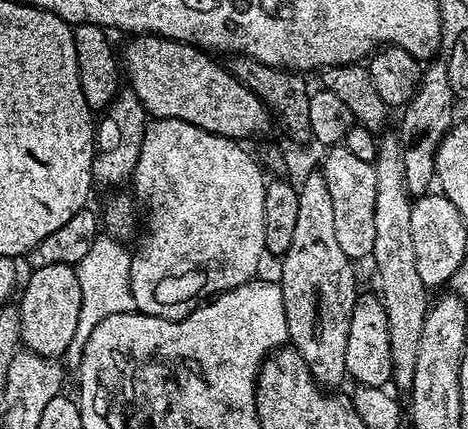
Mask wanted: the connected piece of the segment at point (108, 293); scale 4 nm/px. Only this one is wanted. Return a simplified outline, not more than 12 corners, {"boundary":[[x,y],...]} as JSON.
{"boundary":[[104,233],[75,264],[83,301],[73,347],[134,310],[132,254]]}

